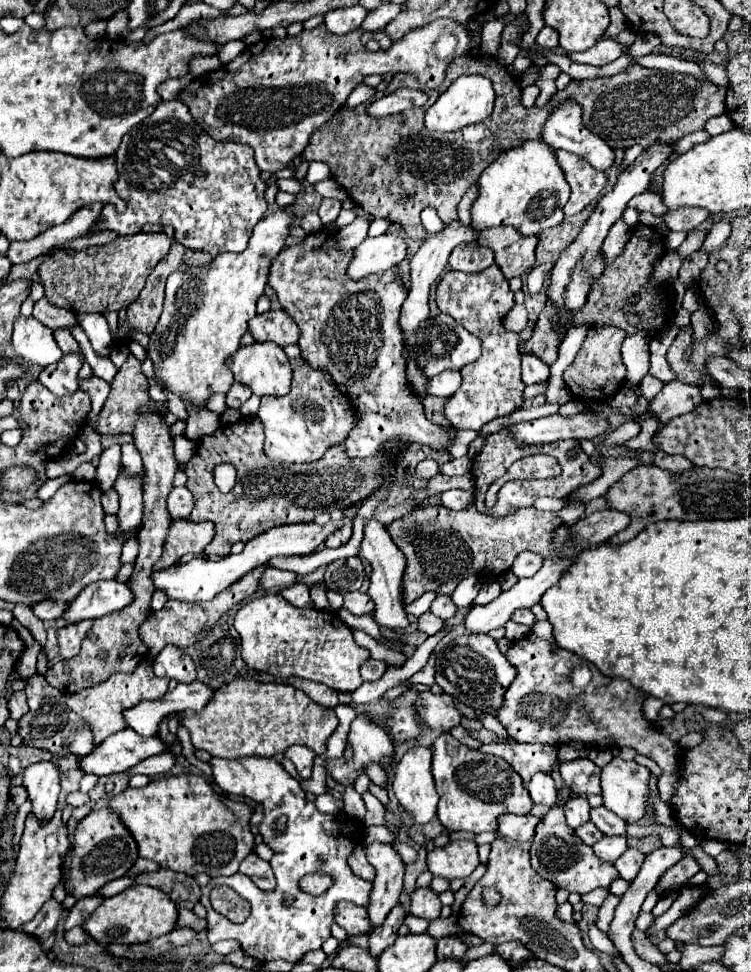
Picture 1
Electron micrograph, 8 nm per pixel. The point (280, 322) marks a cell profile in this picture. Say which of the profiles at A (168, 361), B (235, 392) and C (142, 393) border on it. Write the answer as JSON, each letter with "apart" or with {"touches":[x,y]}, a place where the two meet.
{"A":{"touches":[249,321]},"B":"apart","C":"apart"}

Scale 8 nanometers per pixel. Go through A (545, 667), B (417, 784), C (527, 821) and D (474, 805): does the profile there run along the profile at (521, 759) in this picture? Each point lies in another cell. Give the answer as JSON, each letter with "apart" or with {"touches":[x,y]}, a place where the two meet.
{"A":{"touches":[533,743]},"B":"apart","C":"apart","D":{"touches":[507,763]}}

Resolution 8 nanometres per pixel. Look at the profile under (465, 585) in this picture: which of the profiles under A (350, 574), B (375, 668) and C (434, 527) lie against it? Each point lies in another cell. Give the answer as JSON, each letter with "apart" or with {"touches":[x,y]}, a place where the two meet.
{"A":"apart","B":"apart","C":{"touches":[463,579]}}

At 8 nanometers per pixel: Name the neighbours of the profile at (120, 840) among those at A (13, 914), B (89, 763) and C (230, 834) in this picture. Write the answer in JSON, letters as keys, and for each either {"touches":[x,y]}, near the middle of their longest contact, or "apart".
{"A":{"touches":[70,845]},"B":"apart","C":{"touches":[126,828]}}

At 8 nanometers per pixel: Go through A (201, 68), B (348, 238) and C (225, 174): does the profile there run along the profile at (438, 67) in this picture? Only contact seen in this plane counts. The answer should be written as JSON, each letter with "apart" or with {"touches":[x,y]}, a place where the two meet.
{"A":{"touches":[208,73]},"B":"apart","C":{"touches":[225,141]}}

